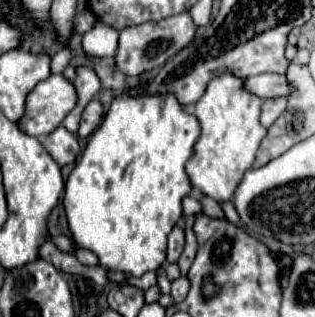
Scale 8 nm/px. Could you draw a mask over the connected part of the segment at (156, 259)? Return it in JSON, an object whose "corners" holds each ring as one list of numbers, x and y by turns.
{"corners":[[123,93,117,97,65,183,63,205,77,247,93,251,99,257,99,263,109,271,141,277,147,271,159,269,165,263,167,235,183,213,181,199,191,193,185,163,193,155,199,133,197,119,185,113,173,95,131,97]]}

